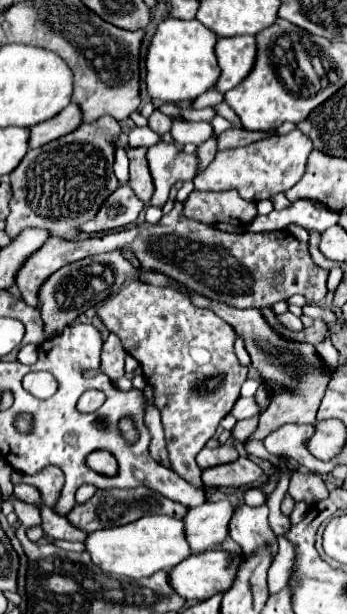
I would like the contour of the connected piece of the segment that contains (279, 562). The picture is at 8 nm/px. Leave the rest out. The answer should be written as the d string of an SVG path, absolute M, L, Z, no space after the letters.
M278 536L278 556L274 558L270 570L268 570L268 588L270 594L280 592L286 584L288 584L288 576L294 570L294 558L296 558L296 550L292 546L292 542L288 542L288 538Z

